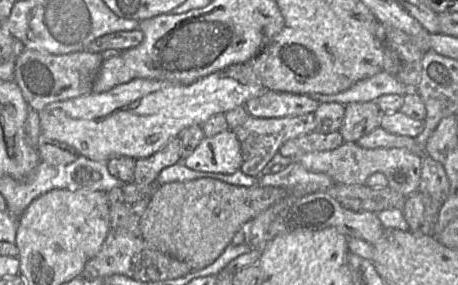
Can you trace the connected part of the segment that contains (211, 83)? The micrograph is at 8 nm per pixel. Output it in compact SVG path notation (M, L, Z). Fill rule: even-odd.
M249 62L230 65L191 84L137 78L112 89L54 102L38 112L41 133L66 143L84 157L107 163L111 158L147 158L190 126L203 125L210 117L226 113L266 89Z

